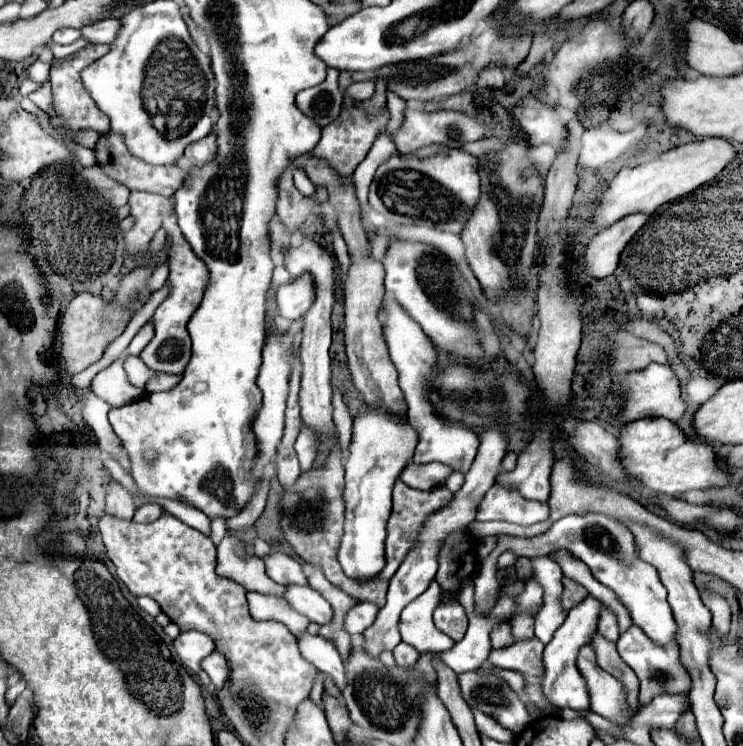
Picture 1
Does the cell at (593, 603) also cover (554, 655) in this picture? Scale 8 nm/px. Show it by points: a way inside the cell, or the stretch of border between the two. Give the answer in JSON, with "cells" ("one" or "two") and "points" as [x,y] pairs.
{"cells":"one","points":[[567,647]]}

